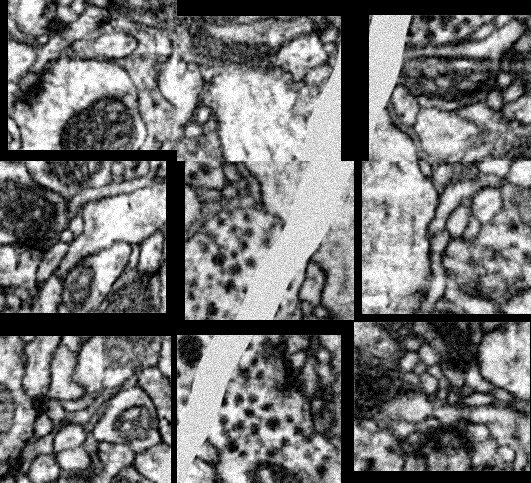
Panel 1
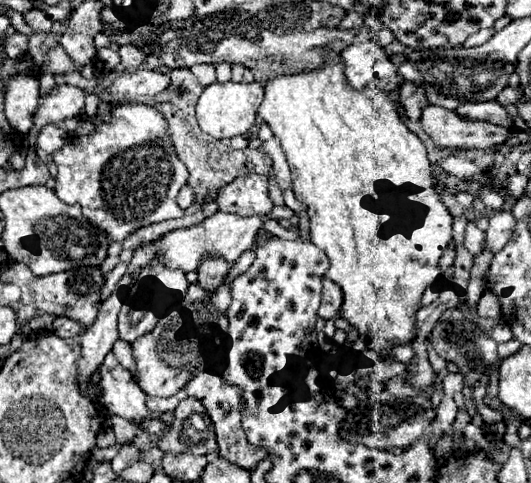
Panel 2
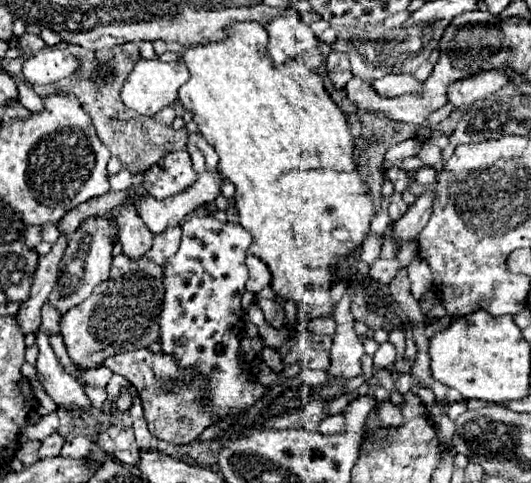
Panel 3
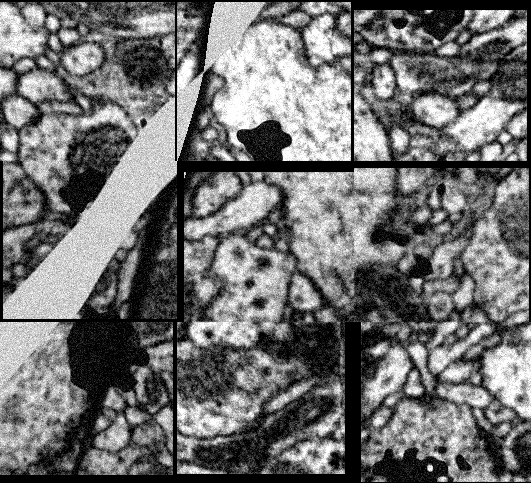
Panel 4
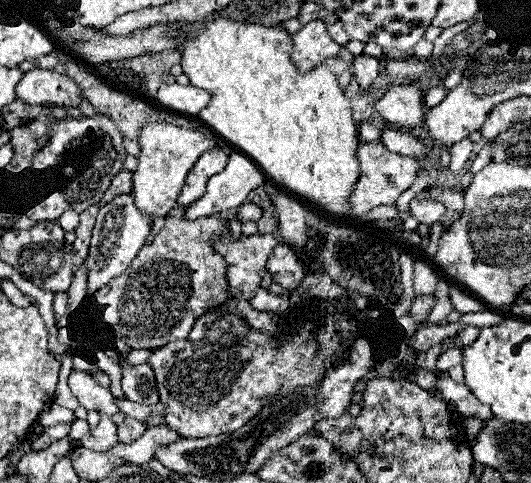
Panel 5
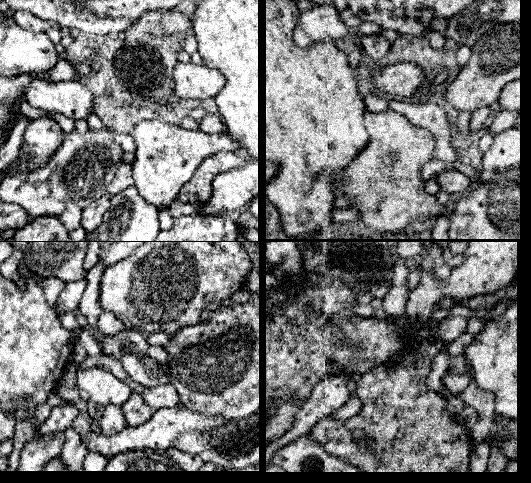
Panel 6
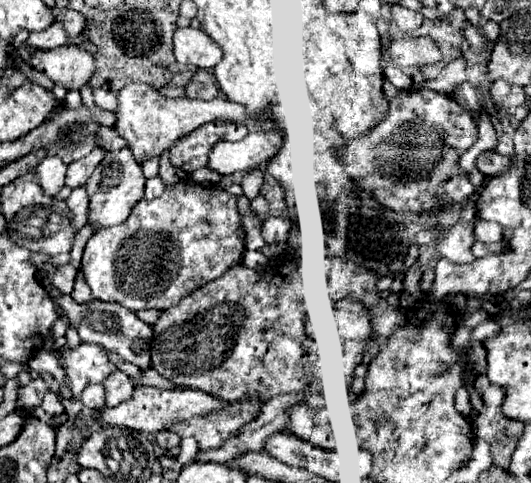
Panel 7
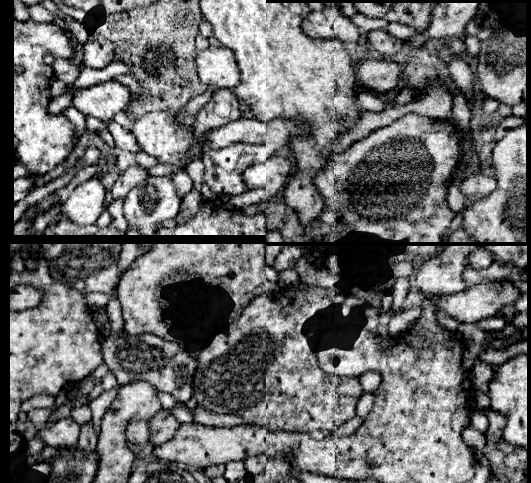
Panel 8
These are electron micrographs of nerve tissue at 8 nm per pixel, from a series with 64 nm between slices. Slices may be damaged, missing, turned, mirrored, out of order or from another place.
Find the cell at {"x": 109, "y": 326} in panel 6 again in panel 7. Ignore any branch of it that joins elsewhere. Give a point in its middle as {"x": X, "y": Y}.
{"x": 81, "y": 294}

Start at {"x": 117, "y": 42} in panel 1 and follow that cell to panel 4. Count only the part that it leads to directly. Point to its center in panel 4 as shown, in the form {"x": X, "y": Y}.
{"x": 83, "y": 59}

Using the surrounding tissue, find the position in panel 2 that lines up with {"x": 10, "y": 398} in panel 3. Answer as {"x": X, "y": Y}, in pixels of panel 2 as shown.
{"x": 81, "y": 415}

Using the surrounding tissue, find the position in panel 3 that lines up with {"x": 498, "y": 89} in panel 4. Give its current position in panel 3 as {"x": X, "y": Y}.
{"x": 445, "y": 59}

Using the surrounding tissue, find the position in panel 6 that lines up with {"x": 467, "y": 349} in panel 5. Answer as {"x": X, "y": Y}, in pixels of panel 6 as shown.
{"x": 464, "y": 341}

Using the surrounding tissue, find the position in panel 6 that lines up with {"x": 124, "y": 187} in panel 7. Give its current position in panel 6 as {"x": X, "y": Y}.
{"x": 137, "y": 220}

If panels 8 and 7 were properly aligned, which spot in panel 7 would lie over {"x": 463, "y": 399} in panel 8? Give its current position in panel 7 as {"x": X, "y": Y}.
{"x": 462, "y": 374}

